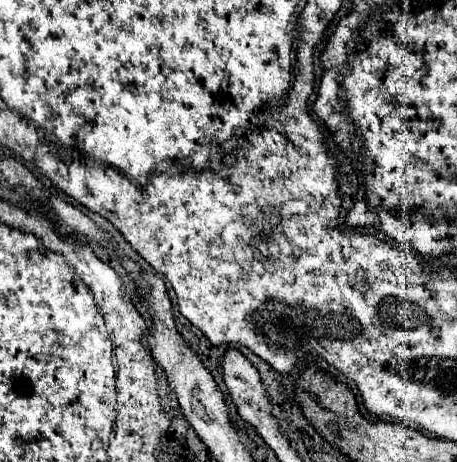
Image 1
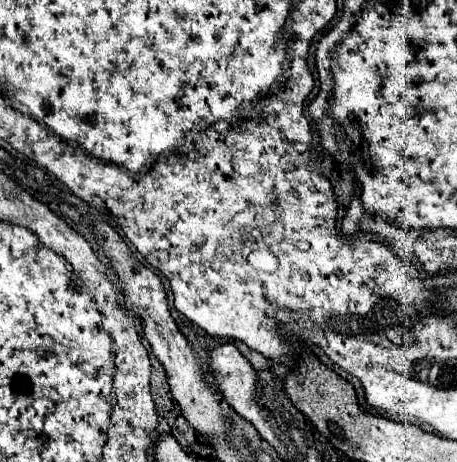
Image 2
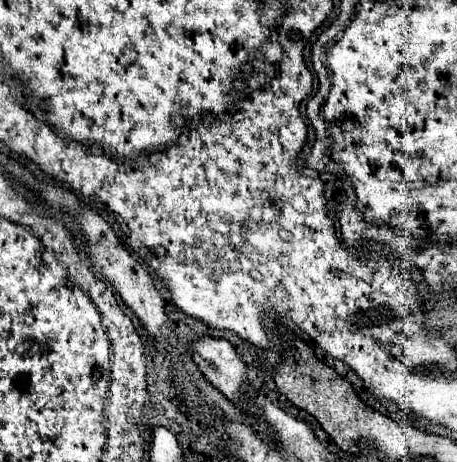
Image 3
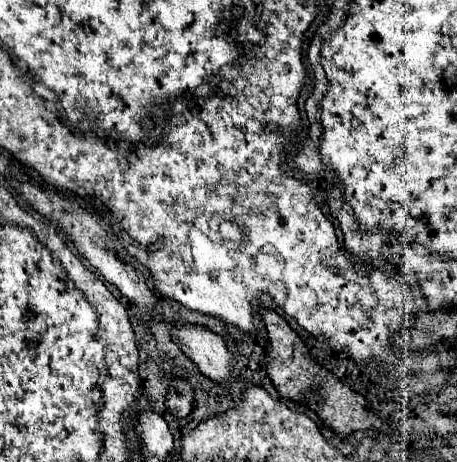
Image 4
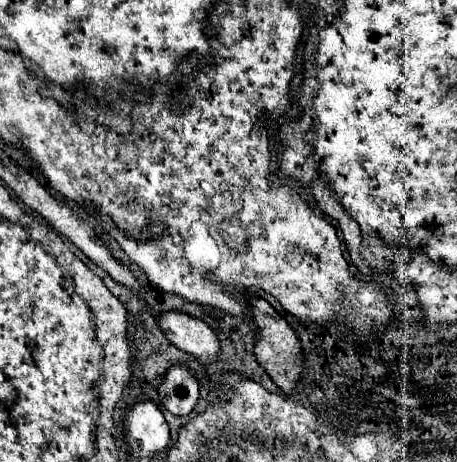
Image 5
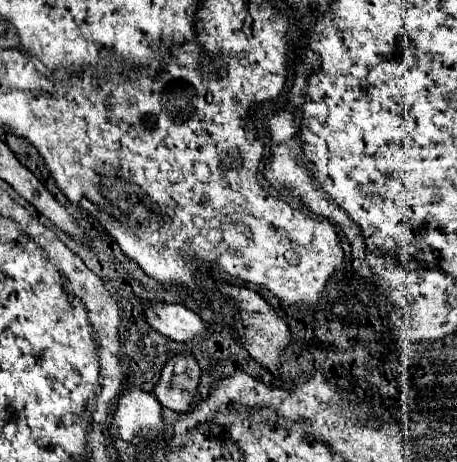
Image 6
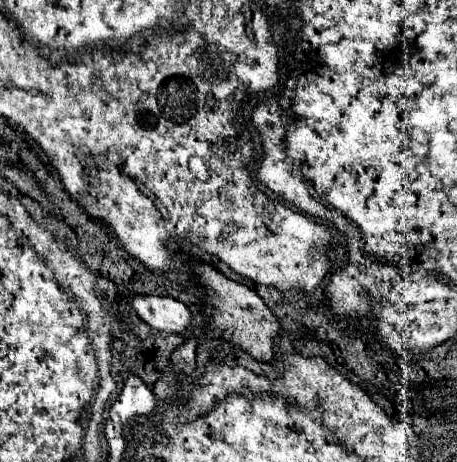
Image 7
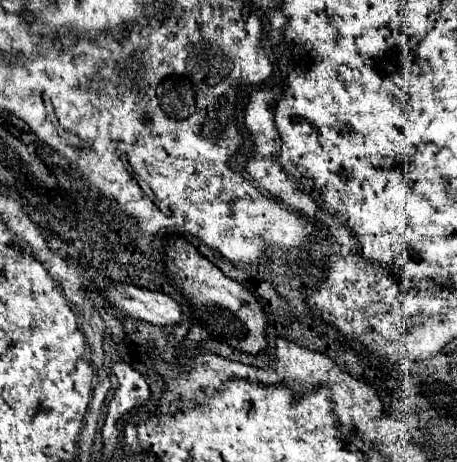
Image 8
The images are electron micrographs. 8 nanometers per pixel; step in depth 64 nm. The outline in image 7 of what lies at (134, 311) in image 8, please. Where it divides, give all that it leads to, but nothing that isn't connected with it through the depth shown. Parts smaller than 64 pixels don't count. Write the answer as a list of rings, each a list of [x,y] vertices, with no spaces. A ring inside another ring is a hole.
[[[134,296],[130,304],[138,316],[158,332],[184,334],[192,326],[192,312],[174,298]]]

